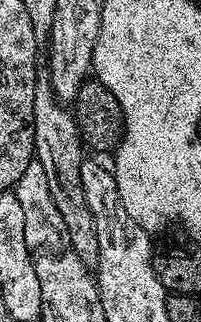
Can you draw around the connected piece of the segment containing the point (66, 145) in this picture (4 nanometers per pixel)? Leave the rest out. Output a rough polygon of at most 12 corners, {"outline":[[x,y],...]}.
{"outline":[[47,77],[35,80],[35,153],[69,247],[99,266],[81,185],[85,140]]}

